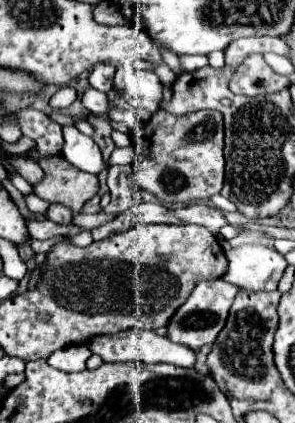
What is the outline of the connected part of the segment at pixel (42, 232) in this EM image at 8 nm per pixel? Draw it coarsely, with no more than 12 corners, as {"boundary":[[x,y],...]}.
{"boundary":[[50,219],[26,221],[32,239],[60,237],[64,233],[80,233],[82,229],[72,225],[60,227]]}

